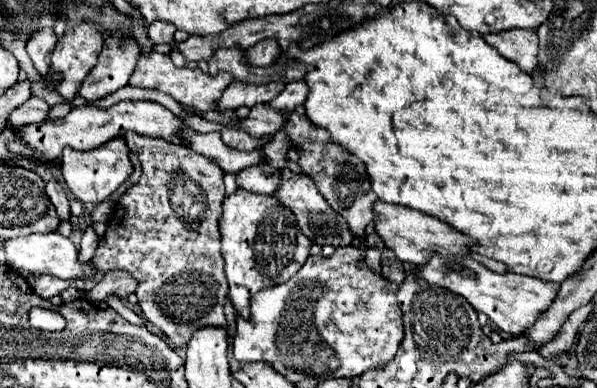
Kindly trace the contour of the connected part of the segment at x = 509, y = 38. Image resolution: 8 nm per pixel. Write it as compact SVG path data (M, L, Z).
M508 29L500 33L484 35L484 41L492 45L502 57L514 61L522 71L530 73L538 61L538 37L534 31L528 29Z

